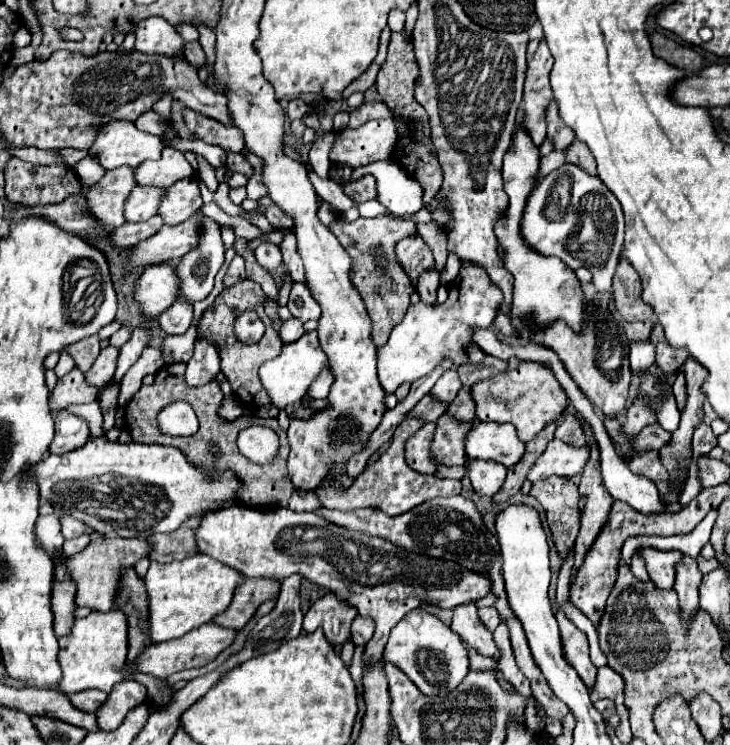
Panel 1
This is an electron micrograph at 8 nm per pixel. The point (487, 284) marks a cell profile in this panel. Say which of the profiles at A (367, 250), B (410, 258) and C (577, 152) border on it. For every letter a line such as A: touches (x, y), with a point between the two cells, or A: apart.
A: touches (394, 326)
B: apart
C: apart

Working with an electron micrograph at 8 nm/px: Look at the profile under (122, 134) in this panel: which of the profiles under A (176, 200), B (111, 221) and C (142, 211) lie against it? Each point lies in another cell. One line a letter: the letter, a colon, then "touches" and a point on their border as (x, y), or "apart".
A: apart
B: touches (121, 166)
C: apart

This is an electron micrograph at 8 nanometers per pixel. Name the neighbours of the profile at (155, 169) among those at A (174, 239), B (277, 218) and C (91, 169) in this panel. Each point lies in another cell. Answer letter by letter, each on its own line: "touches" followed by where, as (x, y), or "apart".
A: apart
B: apart
C: apart

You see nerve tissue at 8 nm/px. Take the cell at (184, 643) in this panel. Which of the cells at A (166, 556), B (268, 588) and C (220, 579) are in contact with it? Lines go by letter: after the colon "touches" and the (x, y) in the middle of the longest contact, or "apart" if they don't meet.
A: apart
B: touches (225, 626)
C: touches (184, 634)

